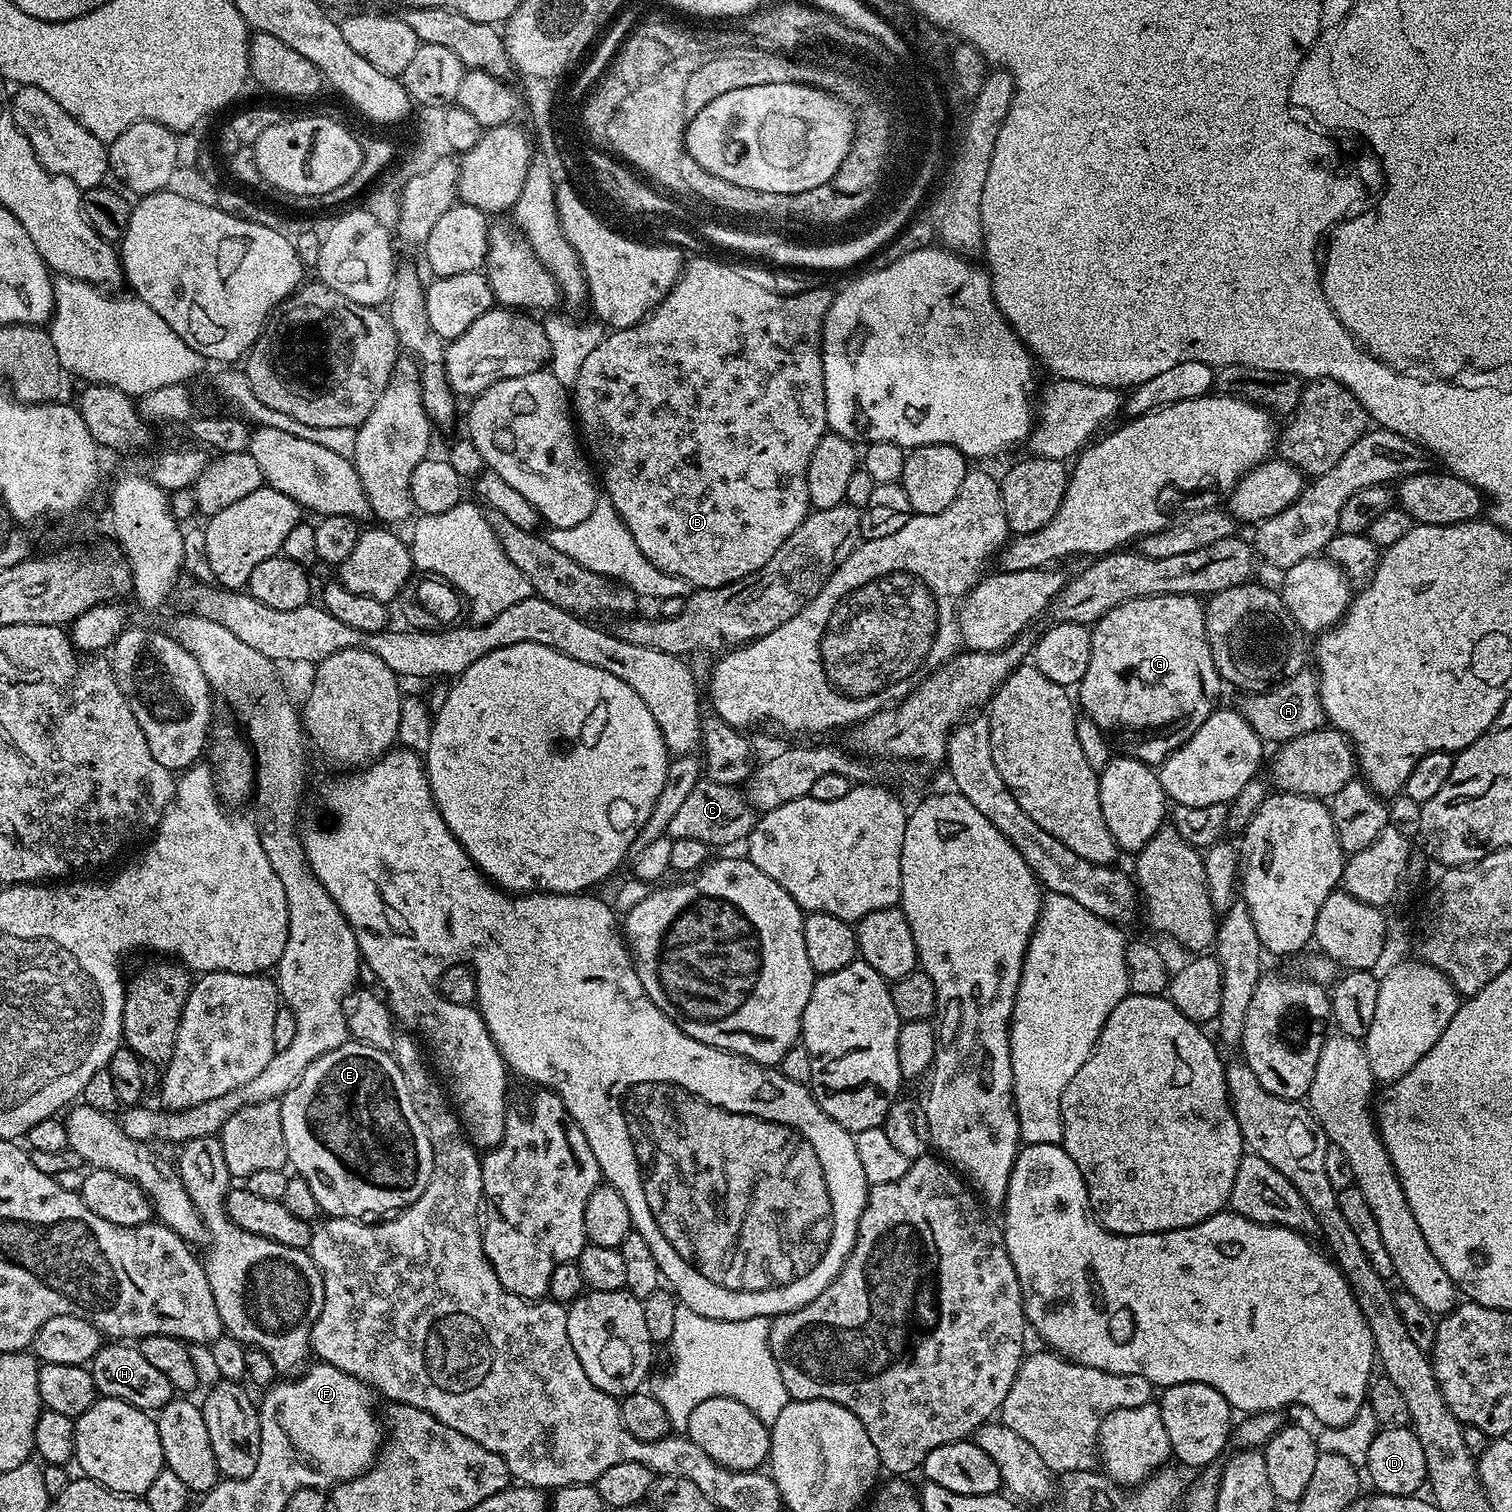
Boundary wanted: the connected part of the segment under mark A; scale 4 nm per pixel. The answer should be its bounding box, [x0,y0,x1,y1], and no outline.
[1238,666,1326,746]

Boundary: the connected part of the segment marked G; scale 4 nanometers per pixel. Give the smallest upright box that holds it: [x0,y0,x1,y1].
[1078,596,1222,766]

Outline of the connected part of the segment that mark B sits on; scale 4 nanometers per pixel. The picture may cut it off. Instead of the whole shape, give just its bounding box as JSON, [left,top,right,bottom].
[574,259,833,589]

